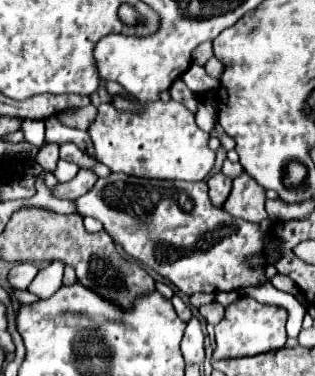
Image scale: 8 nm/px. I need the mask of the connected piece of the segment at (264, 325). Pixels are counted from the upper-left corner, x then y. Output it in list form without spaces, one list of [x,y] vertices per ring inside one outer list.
[[[241,295],[235,303],[225,309],[225,317],[215,325],[215,351],[213,359],[225,357],[251,357],[257,353],[267,353],[285,347],[287,341],[287,311],[277,305],[259,303],[247,295]]]

